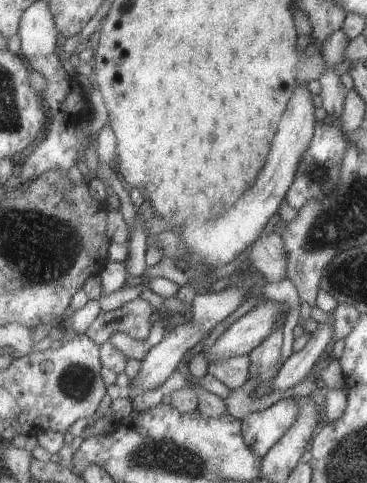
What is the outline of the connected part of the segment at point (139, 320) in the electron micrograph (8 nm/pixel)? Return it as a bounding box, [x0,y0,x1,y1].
[85,298,152,345]

